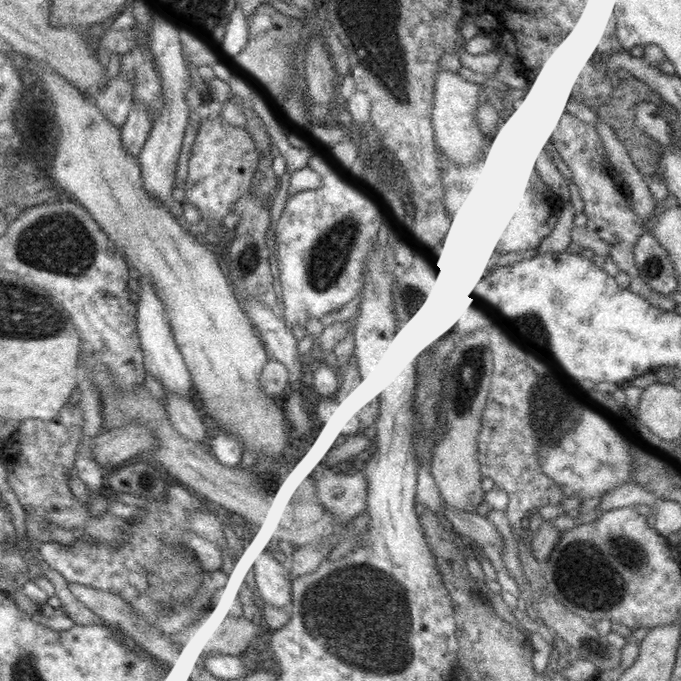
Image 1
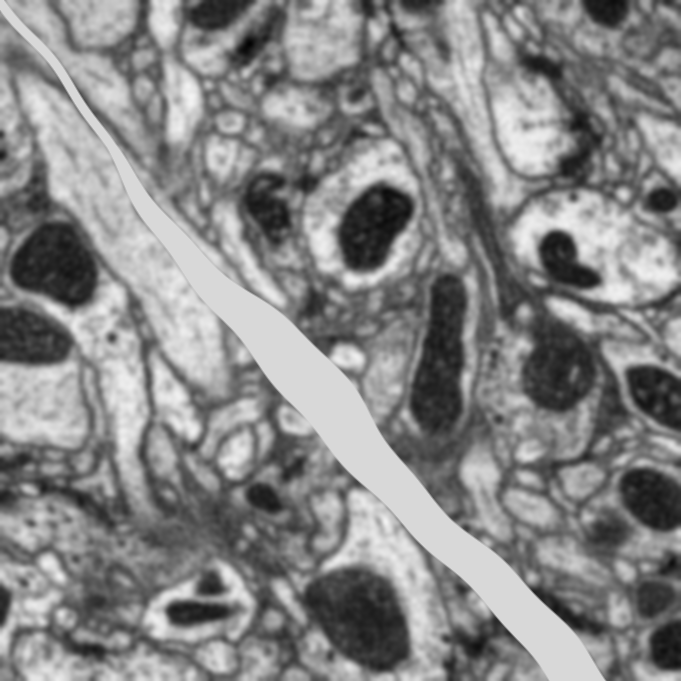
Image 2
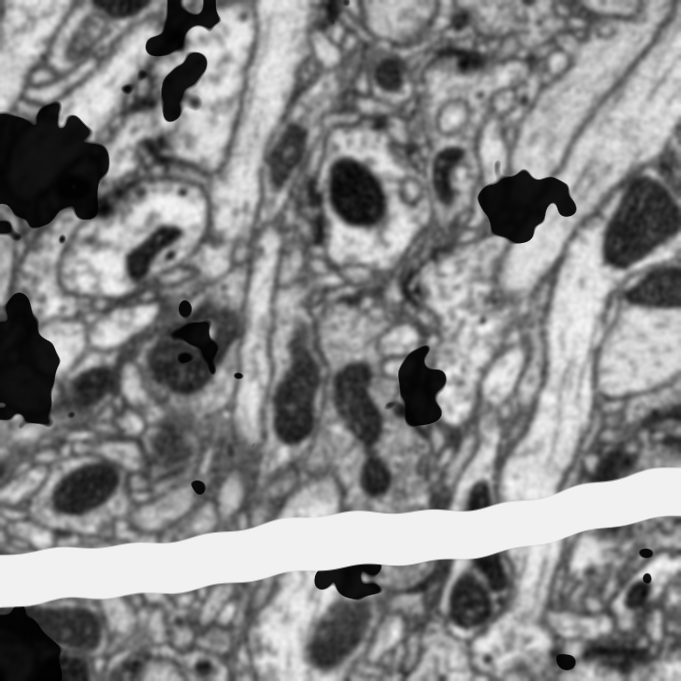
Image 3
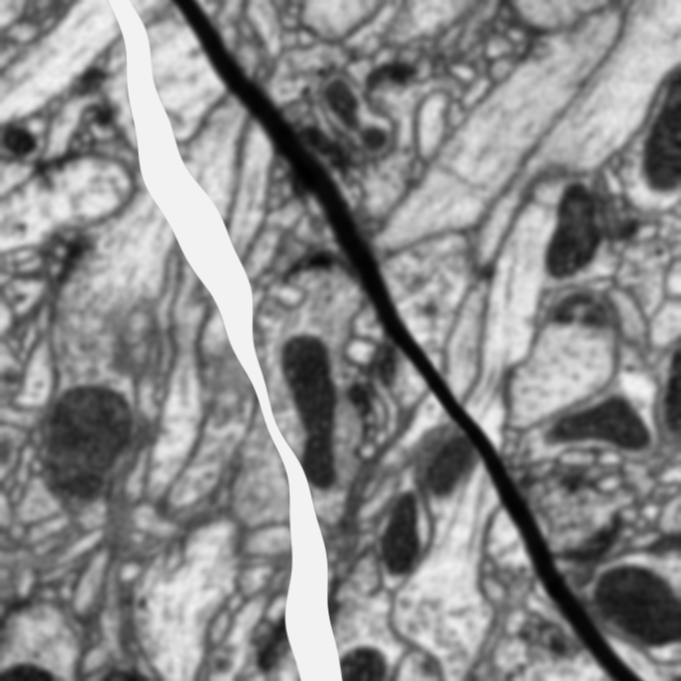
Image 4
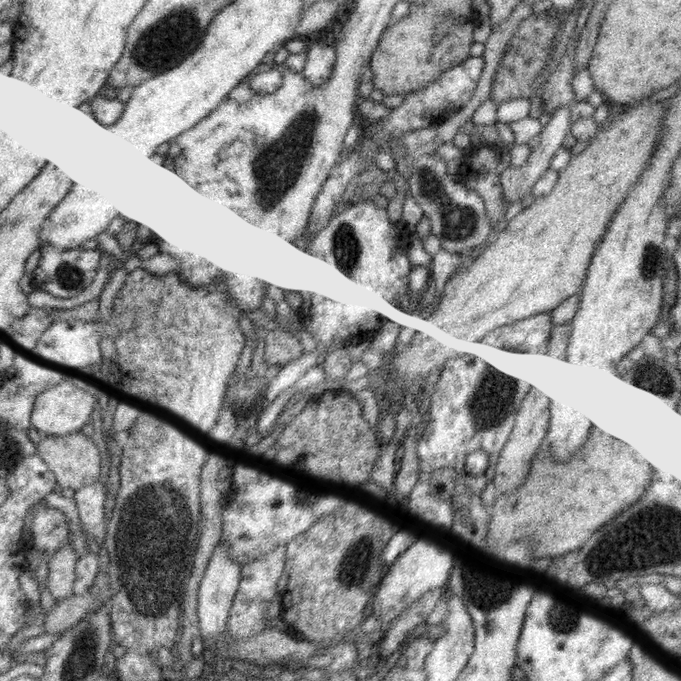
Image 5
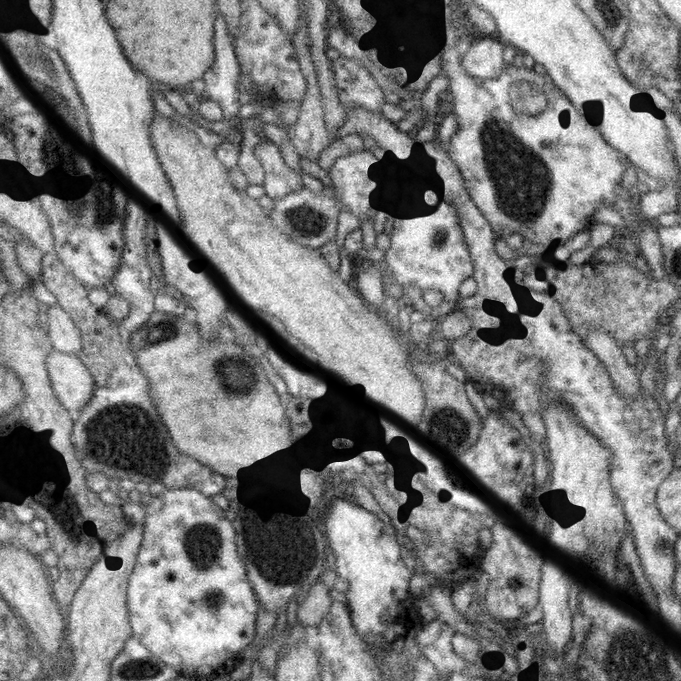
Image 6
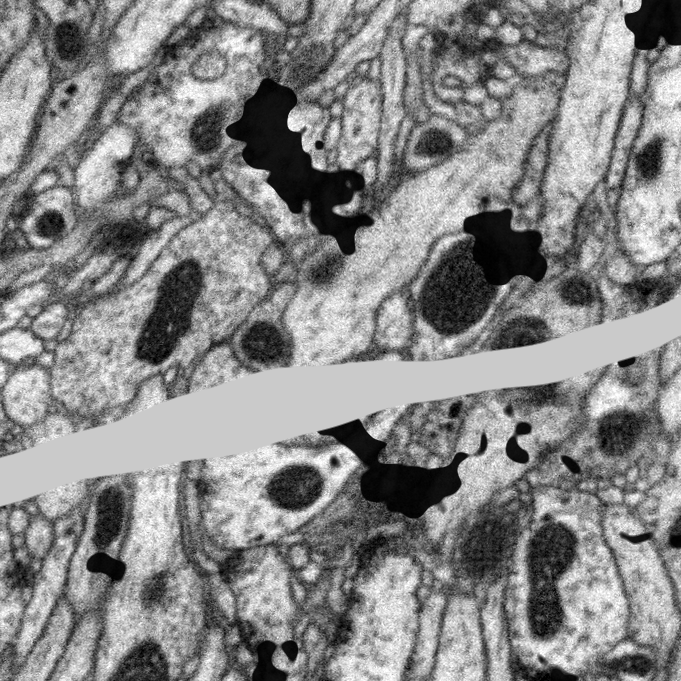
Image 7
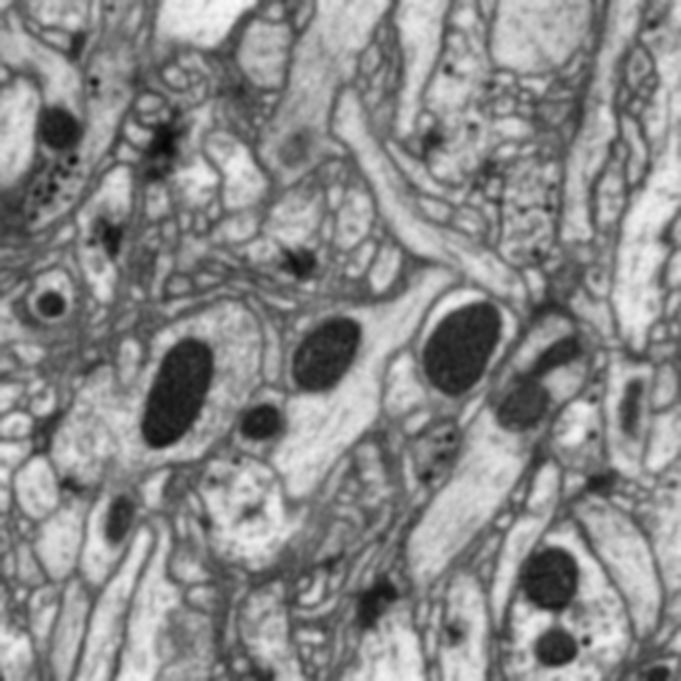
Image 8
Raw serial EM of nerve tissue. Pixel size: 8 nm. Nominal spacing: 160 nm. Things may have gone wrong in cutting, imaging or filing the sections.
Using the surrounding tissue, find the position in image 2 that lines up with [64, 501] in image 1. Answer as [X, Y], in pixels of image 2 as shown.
[91, 523]

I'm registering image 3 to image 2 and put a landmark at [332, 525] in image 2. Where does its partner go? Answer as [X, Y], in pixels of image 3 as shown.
[364, 470]

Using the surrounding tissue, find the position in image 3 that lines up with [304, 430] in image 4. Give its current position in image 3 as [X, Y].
[356, 447]

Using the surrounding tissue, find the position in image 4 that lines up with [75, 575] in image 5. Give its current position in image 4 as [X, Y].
[6, 485]

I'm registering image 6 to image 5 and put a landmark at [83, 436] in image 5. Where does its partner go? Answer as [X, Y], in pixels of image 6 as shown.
[679, 459]

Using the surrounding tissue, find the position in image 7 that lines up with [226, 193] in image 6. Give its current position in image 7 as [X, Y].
[494, 115]

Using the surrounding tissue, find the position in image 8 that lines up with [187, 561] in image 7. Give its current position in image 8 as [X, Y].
[189, 596]

